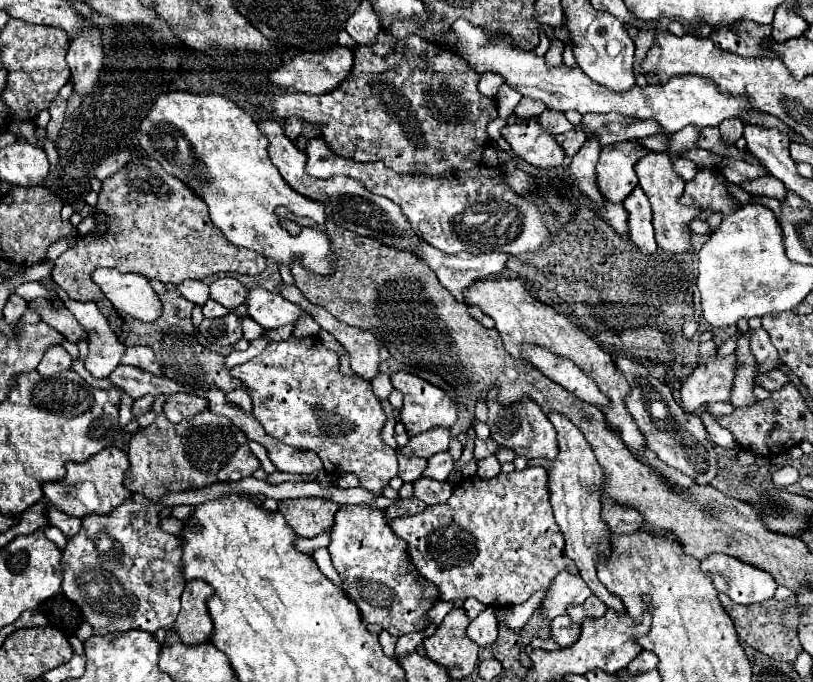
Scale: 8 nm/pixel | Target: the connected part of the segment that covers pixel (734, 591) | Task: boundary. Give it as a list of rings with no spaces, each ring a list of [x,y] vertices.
[[[723,553],[707,555],[701,561],[701,567],[711,573],[715,589],[739,605],[767,601],[777,589],[777,583],[769,573]]]

